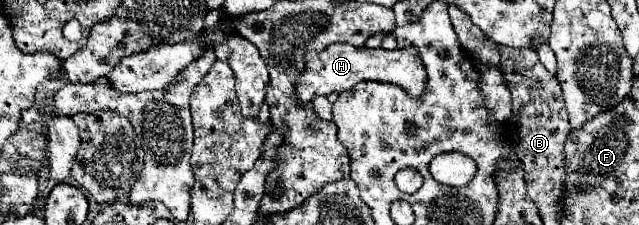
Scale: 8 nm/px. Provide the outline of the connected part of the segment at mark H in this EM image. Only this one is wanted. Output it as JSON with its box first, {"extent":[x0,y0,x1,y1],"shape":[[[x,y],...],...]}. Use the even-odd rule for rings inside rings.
{"extent":[297,43,427,101],"shape":[[[333,43],[329,49],[321,53],[307,55],[307,67],[297,79],[297,95],[299,101],[311,101],[319,95],[341,93],[345,89],[355,87],[359,81],[383,81],[399,85],[409,97],[421,97],[427,91],[427,71],[421,61],[417,47],[405,47],[397,51],[387,49],[369,49],[369,47],[353,47],[349,43]]]}

